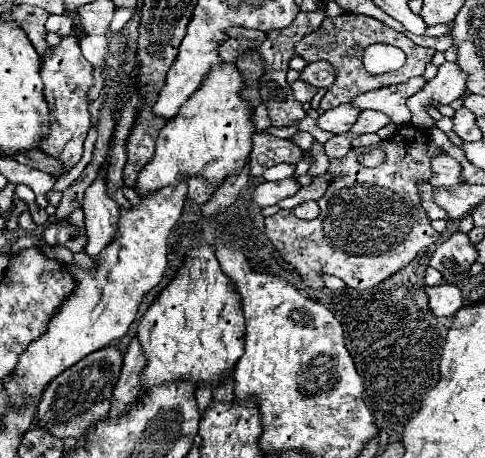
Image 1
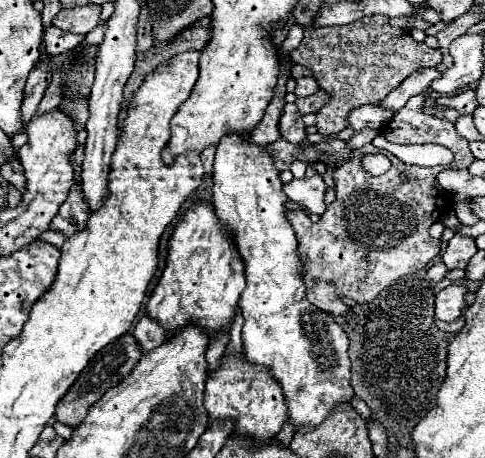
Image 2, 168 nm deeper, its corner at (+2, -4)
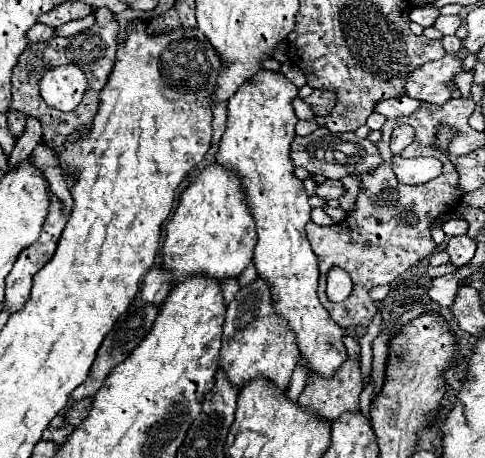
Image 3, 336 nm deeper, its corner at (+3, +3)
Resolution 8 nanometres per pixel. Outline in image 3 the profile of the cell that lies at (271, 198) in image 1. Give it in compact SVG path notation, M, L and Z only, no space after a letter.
M328 179L326 183L316 185L316 195L324 197L324 199L340 199L344 195L344 191L346 191L346 187L342 185L342 181Z

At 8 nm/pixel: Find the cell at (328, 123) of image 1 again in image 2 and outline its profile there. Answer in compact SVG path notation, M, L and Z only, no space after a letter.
M361 106L349 112L349 126L353 130L363 130L363 128L381 130L391 118L393 118L393 112L383 110L381 106Z

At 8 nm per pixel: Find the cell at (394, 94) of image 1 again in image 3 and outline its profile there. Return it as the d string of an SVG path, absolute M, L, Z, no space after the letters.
M442 37L441 41L446 47L446 55L438 61L424 63L410 75L406 83L408 97L436 105L442 105L452 97L448 83L462 71L462 59L456 57L456 53L462 51L462 43L458 37Z

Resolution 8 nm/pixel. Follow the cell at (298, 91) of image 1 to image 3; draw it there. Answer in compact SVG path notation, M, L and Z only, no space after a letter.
M316 89L316 91L314 91L310 97L306 97L304 101L316 111L316 115L328 115L328 113L332 111L332 107L334 107L336 95L334 95L332 91L320 91L320 89Z

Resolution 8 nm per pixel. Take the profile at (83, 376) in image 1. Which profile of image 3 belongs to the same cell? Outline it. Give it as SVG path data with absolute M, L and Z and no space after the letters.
M136 297L136 299L132 301L132 305L128 307L128 311L116 321L114 329L106 335L104 343L100 345L98 355L96 355L96 361L94 361L90 373L88 373L88 379L72 393L72 399L74 399L74 401L80 401L80 399L84 399L84 397L92 397L92 395L102 387L102 381L108 377L108 373L110 373L118 363L122 363L122 361L138 347L138 343L148 335L152 323L154 323L154 319L156 319L156 315L158 315L158 307L156 307L156 305L144 305L144 301L142 301L140 297Z

